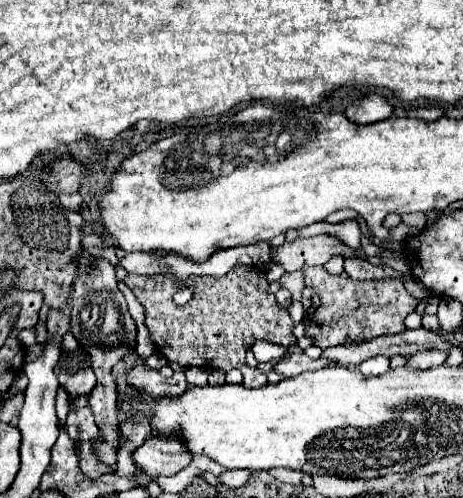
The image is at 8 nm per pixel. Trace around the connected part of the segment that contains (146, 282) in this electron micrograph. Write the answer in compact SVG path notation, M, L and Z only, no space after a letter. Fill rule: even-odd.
M236 264L226 276L188 276L184 282L174 274L152 274L138 276L128 274L124 284L134 292L138 302L146 312L146 328L152 342L158 346L170 362L184 368L198 366L204 370L240 370L246 388L257 388L269 383L260 368L250 368L246 364L246 352L254 346L258 338L268 338L268 342L290 348L296 346L298 338L292 334L294 322L288 308L278 306L276 296L268 292L268 280L264 272L256 272L250 266ZM188 288L192 290L192 300L184 306L172 302L174 292Z

